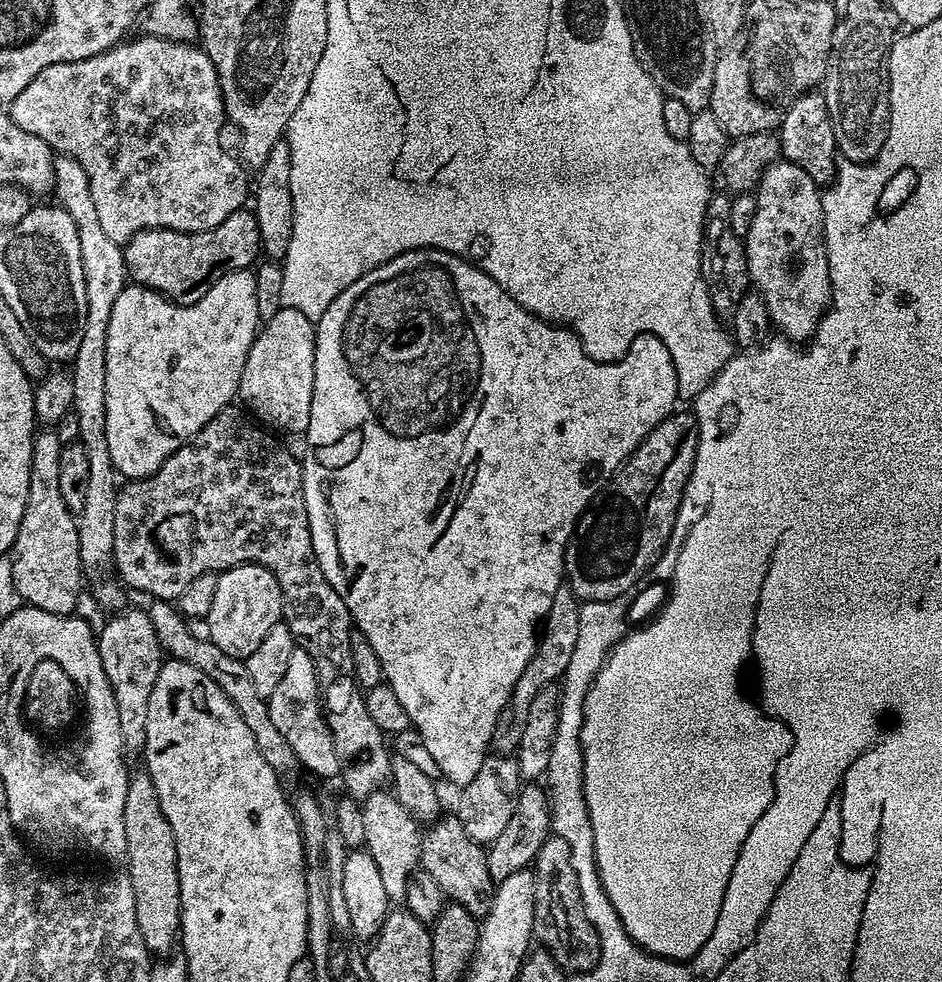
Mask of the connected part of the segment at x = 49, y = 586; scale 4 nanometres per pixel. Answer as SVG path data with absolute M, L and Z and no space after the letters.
M42 430L35 435L32 443L30 464L30 486L27 487L26 510L18 526L18 534L12 543L10 559L12 577L16 593L25 605L41 608L50 614L71 616L77 611L76 603L80 600L80 587L85 587L86 577L80 566L80 547L78 546L77 517L66 506L59 487L59 465L63 441L59 440L56 431Z

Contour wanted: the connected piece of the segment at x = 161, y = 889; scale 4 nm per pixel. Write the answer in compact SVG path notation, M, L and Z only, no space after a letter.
M146 770L133 771L126 786L126 806L122 806L122 827L126 829L126 875L134 890L134 910L138 930L149 953L164 958L177 947L180 934L180 883L174 830L162 814L158 790Z

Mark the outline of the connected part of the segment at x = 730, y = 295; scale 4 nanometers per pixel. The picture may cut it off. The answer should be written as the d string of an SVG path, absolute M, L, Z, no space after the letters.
M713 195L708 201L708 215L704 221L704 241L700 243L700 277L708 291L712 309L717 317L731 318L738 302L750 291L748 250L745 241L730 227L731 199Z

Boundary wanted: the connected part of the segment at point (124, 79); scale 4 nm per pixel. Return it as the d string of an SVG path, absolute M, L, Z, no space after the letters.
M151 34L141 35L141 40L129 39L127 42L121 42L114 48L109 48L107 52L100 52L97 56L91 56L85 60L74 60L71 64L51 64L42 69L38 75L21 90L11 104L7 105L6 111L16 125L22 130L26 130L30 134L34 134L38 138L42 138L42 142L46 142L53 153L61 156L73 156L78 163L82 166L82 170L86 170L86 178L90 178L90 195L94 198L94 207L98 209L98 219L102 225L102 231L105 232L108 237L114 241L115 244L125 245L129 240L134 239L140 232L150 232L157 228L168 228L171 232L205 232L210 230L214 226L218 226L222 222L226 222L226 218L230 218L230 214L234 214L240 208L245 207L246 201L250 196L250 176L248 178L245 165L241 163L235 155L232 156L228 152L224 152L224 148L220 145L220 131L223 130L224 124L226 125L226 109L224 106L224 90L220 86L220 79L216 73L216 67L214 62L210 62L210 58L204 53L203 47L193 46L188 42L177 42L175 40L166 40L163 36L154 36Z

